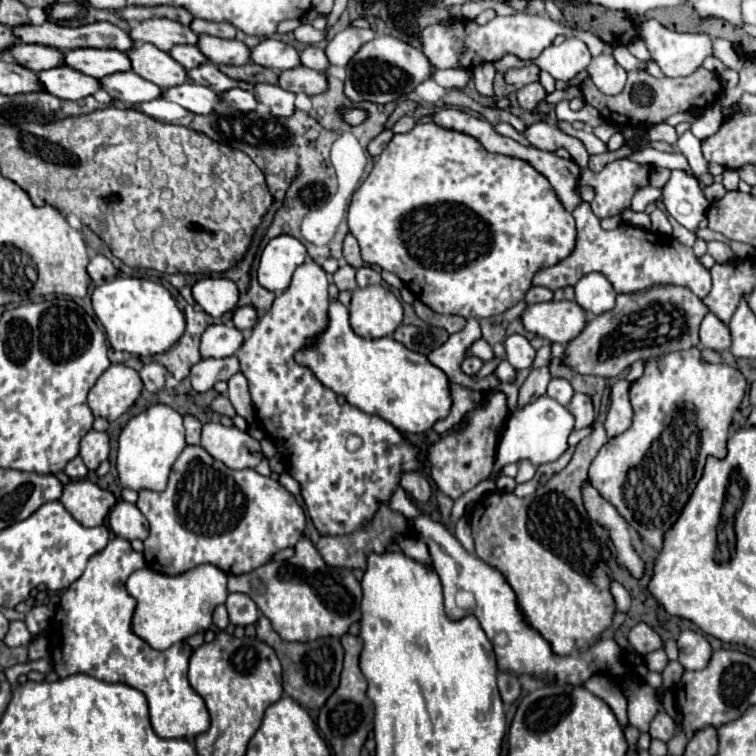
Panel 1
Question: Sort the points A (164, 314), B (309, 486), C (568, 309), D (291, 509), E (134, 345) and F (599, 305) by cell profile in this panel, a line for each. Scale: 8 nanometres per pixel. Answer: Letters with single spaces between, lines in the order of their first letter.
A E
B
C
D
F

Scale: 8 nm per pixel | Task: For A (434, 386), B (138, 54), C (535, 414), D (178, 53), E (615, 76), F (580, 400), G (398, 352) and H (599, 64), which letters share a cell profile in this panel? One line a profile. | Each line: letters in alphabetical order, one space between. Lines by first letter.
A G
B
C
D
E H
F

